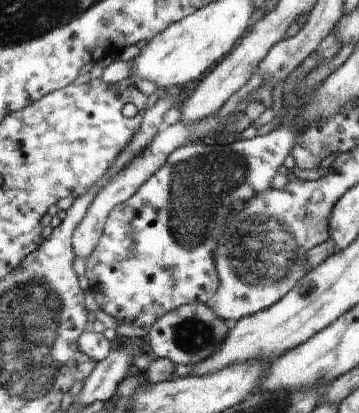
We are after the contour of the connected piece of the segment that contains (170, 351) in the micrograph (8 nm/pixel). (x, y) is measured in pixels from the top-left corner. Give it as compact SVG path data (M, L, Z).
M189 303L170 310L158 318L149 329L149 344L161 358L168 358L173 364L193 366L205 360L223 344L231 325L221 320L208 304Z

